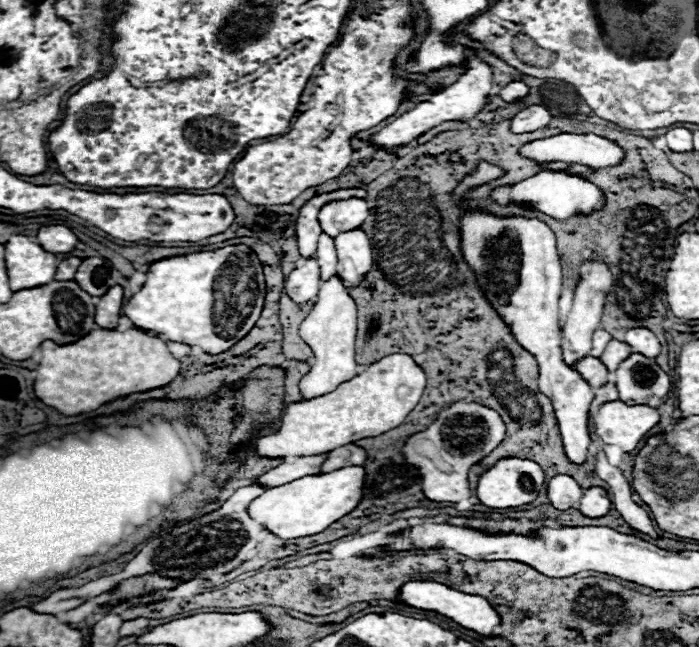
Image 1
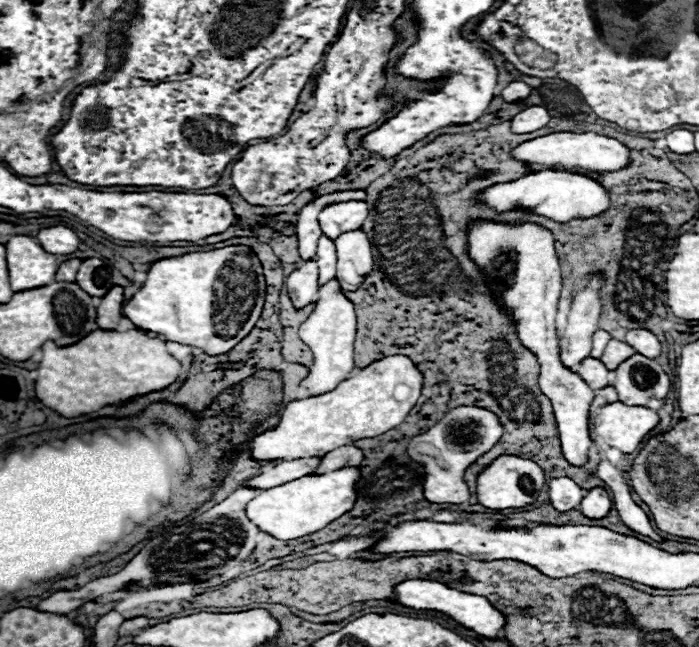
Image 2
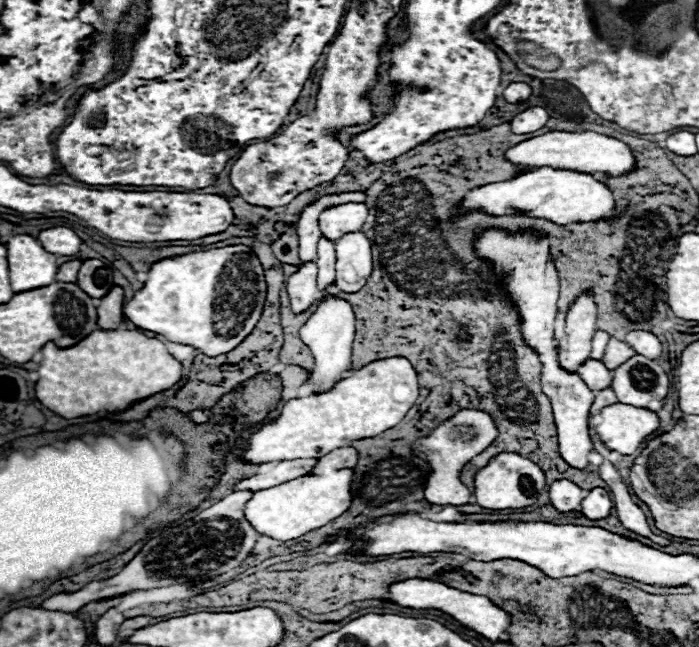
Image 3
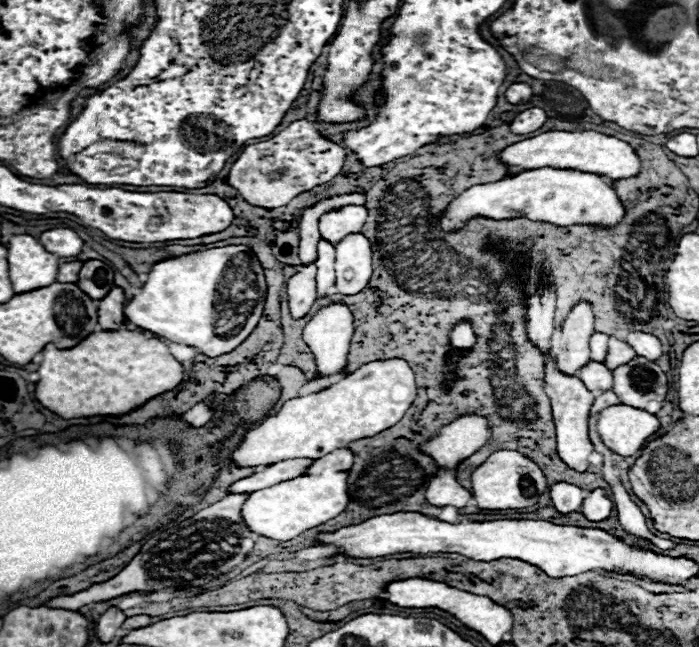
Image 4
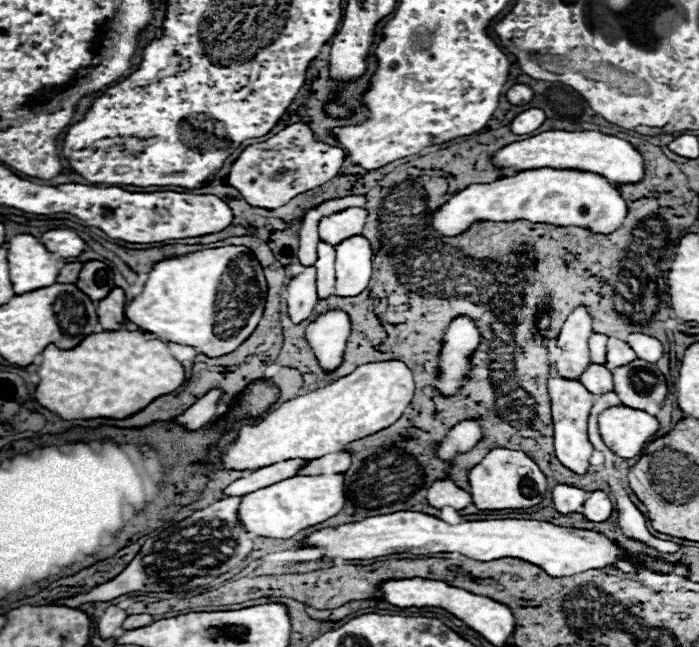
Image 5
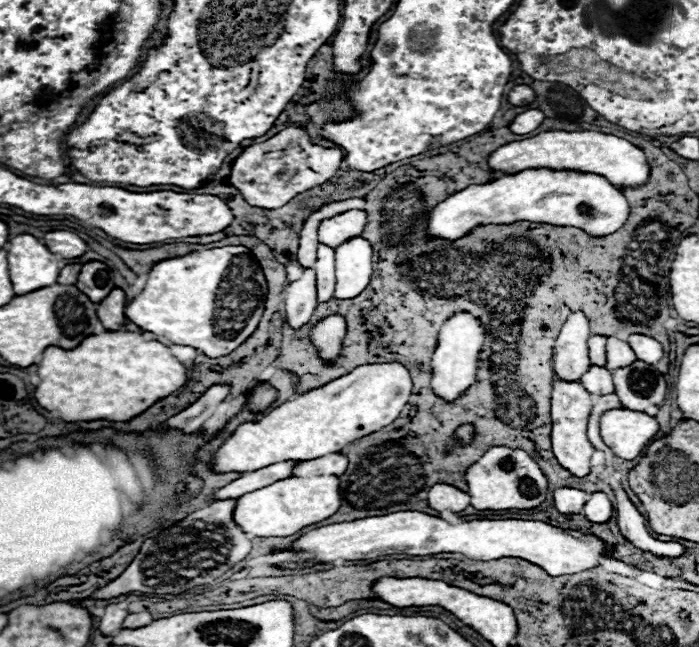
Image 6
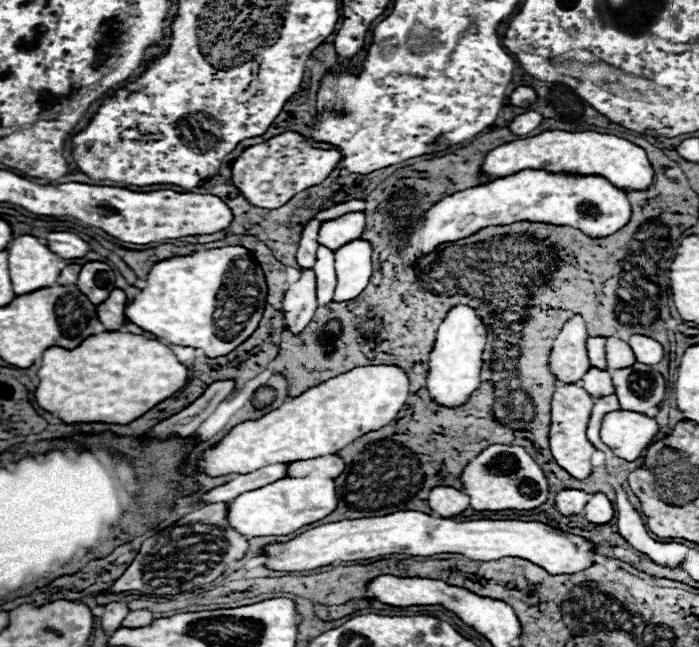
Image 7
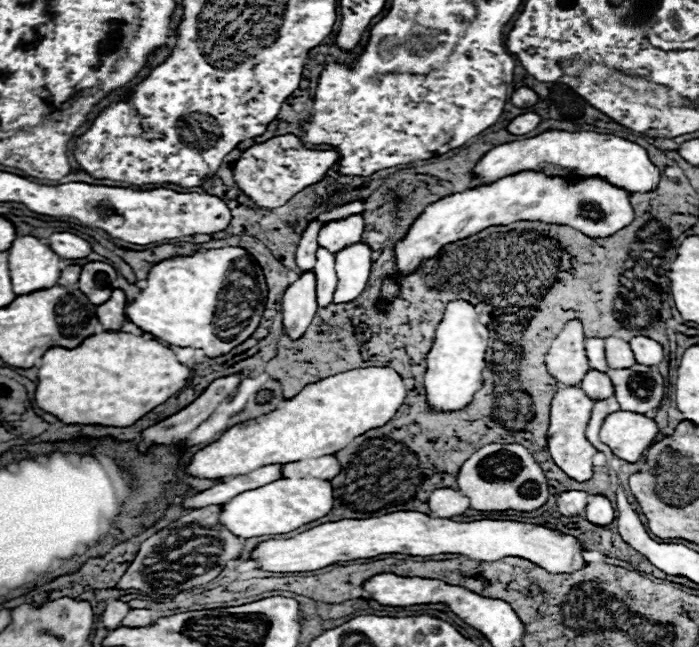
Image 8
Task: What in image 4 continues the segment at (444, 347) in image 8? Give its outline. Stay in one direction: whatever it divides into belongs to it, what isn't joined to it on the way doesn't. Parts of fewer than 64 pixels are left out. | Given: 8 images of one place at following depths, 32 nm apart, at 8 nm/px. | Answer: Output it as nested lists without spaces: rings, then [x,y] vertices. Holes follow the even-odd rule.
[[[466,320],[456,322],[452,332],[450,332],[450,344],[454,348],[454,352],[450,356],[456,360],[458,360],[460,352],[468,352],[476,344],[476,334],[472,330],[472,324],[468,324]]]

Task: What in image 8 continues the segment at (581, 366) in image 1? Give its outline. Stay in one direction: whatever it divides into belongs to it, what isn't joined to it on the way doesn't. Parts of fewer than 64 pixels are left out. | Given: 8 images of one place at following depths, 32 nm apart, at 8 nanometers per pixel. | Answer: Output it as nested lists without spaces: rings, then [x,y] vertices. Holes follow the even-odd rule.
[[[590,370],[588,376],[584,376],[584,380],[580,382],[580,388],[592,396],[592,400],[604,400],[608,396],[614,396],[614,386],[612,380],[596,370]]]

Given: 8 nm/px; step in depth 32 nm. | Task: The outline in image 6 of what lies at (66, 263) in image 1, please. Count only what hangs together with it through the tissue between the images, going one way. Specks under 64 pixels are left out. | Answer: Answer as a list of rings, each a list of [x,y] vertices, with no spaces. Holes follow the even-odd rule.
[[[68,264],[60,270],[60,276],[58,276],[58,284],[76,284],[78,280],[78,274],[80,274],[80,264]]]

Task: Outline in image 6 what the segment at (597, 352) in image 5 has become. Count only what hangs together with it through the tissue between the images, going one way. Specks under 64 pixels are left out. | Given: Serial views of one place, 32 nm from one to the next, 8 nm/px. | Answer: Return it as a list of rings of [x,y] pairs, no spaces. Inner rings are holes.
[[[606,336],[588,338],[588,356],[590,356],[590,364],[596,364],[600,368],[606,366]]]

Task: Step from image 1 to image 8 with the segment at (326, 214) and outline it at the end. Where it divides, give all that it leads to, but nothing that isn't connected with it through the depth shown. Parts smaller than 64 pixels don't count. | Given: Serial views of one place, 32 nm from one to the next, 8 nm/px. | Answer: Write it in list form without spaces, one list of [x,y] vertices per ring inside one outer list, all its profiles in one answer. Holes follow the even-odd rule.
[[[350,216],[338,222],[326,224],[318,234],[320,248],[328,248],[328,252],[336,254],[340,248],[346,248],[348,244],[356,244],[364,232],[364,220],[362,216]]]

